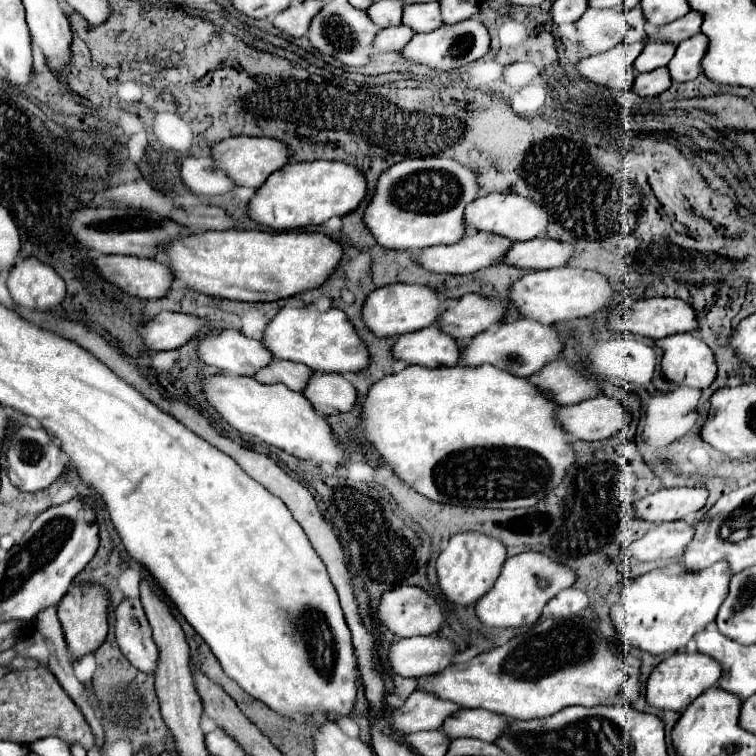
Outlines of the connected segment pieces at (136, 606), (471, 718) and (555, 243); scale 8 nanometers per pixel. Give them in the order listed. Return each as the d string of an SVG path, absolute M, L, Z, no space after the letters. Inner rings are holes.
M125 598L115 608L115 638L125 658L141 672L155 674L159 652L139 598Z
M459 710L443 722L443 732L449 738L479 738L485 742L497 742L499 734L507 730L507 718L491 714L489 710Z
M533 238L527 242L515 242L515 246L511 246L505 254L503 262L529 270L545 270L565 266L573 254L575 250L573 246L567 246L567 242L553 238Z

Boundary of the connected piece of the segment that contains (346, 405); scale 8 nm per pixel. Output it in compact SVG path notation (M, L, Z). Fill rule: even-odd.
M315 372L305 388L305 398L323 416L351 412L357 404L357 390L341 374Z

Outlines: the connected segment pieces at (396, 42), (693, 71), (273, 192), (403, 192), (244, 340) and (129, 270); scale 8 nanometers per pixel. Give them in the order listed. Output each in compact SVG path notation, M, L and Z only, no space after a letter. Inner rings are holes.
M391 26L391 28L383 28L381 34L377 34L375 40L375 48L383 50L383 52L401 52L403 46L407 46L407 42L415 36L415 32L409 26Z
M697 34L695 38L687 38L677 46L675 56L669 62L669 72L673 82L685 82L685 80L695 80L701 70L699 70L699 60L707 54L707 36Z
M315 160L315 162L287 162L281 170L273 172L267 182L257 190L257 194L249 202L249 216L265 226L271 226L273 230L297 230L307 228L309 224L317 226L327 222L333 216L345 216L351 214L367 196L367 180L365 174L359 174L355 166L349 162L327 162L327 160Z
M407 158L399 164L393 164L389 170L385 170L379 176L377 190L373 200L369 202L365 210L365 226L371 230L375 240L383 248L391 250L423 250L437 244L453 244L465 238L469 232L467 224L463 222L463 212L469 202L473 202L479 194L479 182L477 174L473 170L463 168L463 164L451 160L451 158Z
M215 330L199 344L199 358L227 374L255 376L263 366L273 362L269 350L237 330Z
M99 256L93 260L105 280L137 298L163 298L175 282L167 262L137 256Z

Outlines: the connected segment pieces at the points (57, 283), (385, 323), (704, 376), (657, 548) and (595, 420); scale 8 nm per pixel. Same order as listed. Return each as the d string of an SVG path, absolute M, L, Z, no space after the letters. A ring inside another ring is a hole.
M25 258L11 268L7 288L11 298L29 310L51 310L65 298L65 282L37 258Z
M389 284L385 288L373 290L367 296L367 302L363 306L363 320L375 336L399 336L433 326L435 318L439 318L443 310L447 310L447 298L439 294L439 290L431 290L431 286Z
M675 334L655 342L663 348L661 370L667 380L679 386L709 388L717 378L713 350L693 334Z
M685 520L661 522L643 538L627 546L627 556L637 560L667 560L683 556L687 542L695 536L695 524Z
M597 396L573 406L559 406L557 420L579 440L605 440L621 432L631 420L631 410L615 398Z

